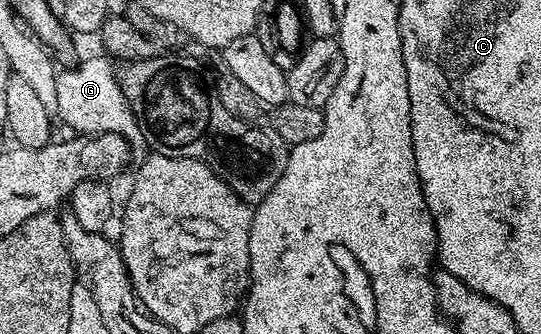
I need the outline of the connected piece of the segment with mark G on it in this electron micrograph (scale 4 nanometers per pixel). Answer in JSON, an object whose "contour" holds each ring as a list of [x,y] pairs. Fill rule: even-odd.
{"contour":[[[106,56],[89,57],[75,69],[58,72],[56,79],[56,116],[79,135],[115,133],[126,137],[130,146],[142,146],[144,141],[137,129],[134,113],[126,101],[120,80]]]}

